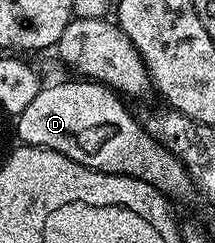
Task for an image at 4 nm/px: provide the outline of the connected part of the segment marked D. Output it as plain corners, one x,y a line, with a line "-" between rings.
92,79
76,80
61,81
58,85
46,84
39,91
39,95
35,95
35,99
31,99
31,103
27,103
27,107
23,107
23,111
16,114
17,137
21,140
18,142
22,146
34,145
37,149
50,149
83,167
100,173
120,173
122,177
134,177
137,181
146,181
148,185
155,187
174,202
185,201
195,193
194,181
183,167
183,163
179,163
179,159
175,159
175,155
171,155
167,147
163,147
141,126
135,113
133,117
132,111
120,101
122,98
118,90

